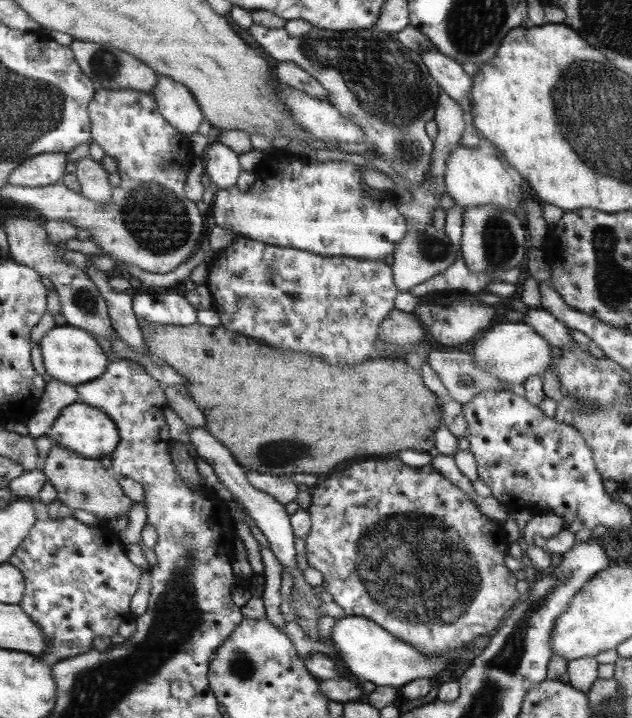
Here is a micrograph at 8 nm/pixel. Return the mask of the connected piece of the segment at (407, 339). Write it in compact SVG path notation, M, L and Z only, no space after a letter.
M401 310L390 312L386 320L381 324L381 339L383 343L397 344L399 347L416 343L421 344L427 332L420 326L420 320L416 320L412 313Z

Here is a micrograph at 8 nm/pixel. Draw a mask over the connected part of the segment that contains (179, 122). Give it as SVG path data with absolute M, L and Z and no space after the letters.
M162 76L162 82L157 82L152 95L157 100L161 114L185 137L199 130L205 114L187 86Z

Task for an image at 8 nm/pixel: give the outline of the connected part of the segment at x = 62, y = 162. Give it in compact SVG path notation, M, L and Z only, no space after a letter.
M68 153L39 154L14 171L10 177L10 184L30 187L58 184L67 175L66 168L68 168Z

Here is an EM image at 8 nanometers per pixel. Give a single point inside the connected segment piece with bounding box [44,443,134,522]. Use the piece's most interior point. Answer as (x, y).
(82, 483)

